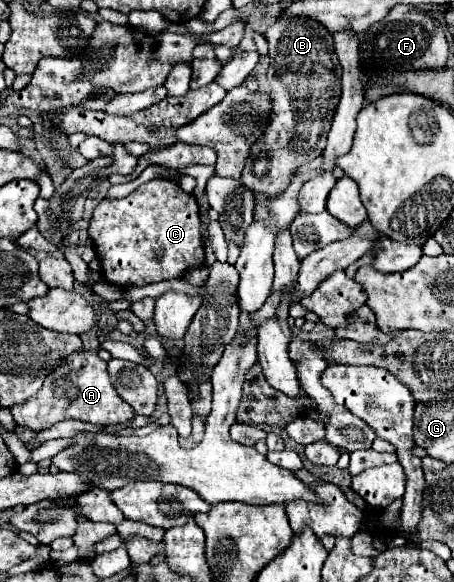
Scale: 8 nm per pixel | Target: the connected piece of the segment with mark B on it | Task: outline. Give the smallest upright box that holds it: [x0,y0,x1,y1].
[243,19,341,197]

